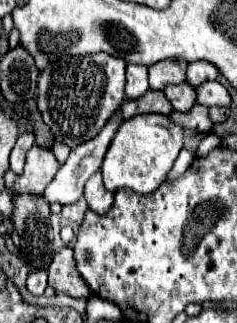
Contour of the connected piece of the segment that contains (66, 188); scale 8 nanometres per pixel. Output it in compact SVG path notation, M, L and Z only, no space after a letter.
M115 111L115 115L107 121L107 127L103 127L103 131L95 139L91 139L71 151L69 159L61 165L55 179L47 185L47 189L43 193L43 197L49 203L69 205L69 203L75 203L83 195L83 187L85 187L87 179L95 171L101 169L105 151L121 123L123 123L123 117L119 115L119 111Z

